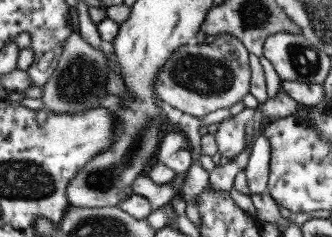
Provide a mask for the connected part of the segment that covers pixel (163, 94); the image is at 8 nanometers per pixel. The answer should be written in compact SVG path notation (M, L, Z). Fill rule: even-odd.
M222 33L216 36L211 44L201 43L199 45L190 41L174 50L169 60L157 71L154 78L154 91L161 102L199 119L213 110L228 109L236 102L240 102L241 97L248 92L249 79L250 66L246 48L238 38Z

